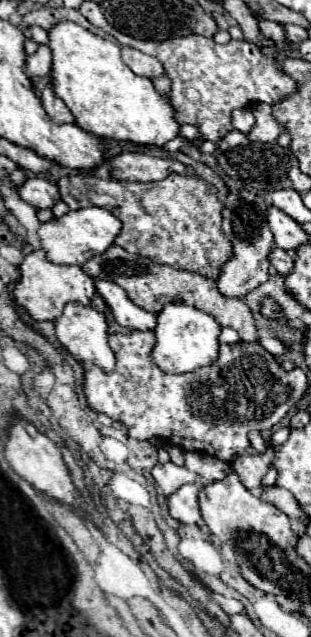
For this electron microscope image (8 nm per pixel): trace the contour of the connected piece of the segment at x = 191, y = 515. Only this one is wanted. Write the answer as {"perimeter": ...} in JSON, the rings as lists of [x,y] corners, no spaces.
{"perimeter":[[[187,483],[181,485],[173,495],[167,497],[169,501],[169,515],[181,523],[195,525],[201,519],[199,505],[197,505],[197,493],[199,485],[197,483]]]}

